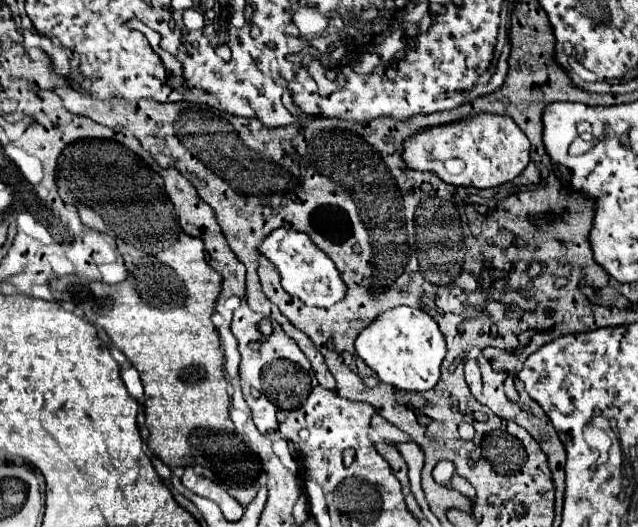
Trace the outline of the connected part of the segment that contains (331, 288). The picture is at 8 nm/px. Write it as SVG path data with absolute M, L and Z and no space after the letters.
M275 229L263 243L261 243L261 253L267 255L269 261L273 261L273 265L279 269L281 273L281 285L289 295L297 297L299 301L303 301L305 305L311 307L331 307L337 301L341 301L347 293L347 285L341 279L339 271L333 261L321 251L317 249L309 237L305 233L297 233L293 229Z

